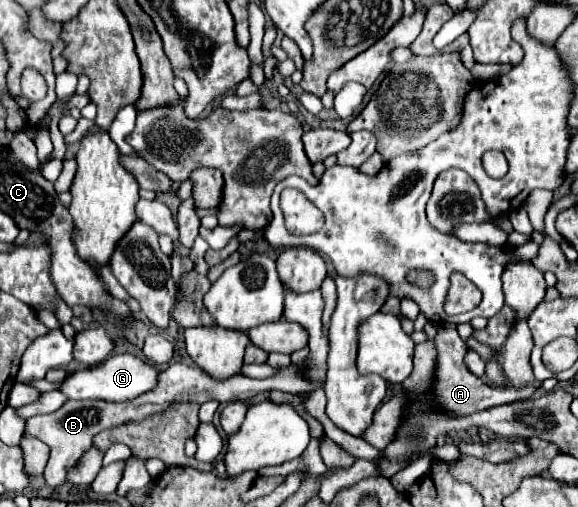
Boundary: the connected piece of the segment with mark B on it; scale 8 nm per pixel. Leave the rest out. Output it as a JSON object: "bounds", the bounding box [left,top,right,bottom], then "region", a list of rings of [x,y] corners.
{"bounds":[24,363,322,489],"region":[[[172,363],[168,369],[160,371],[158,383],[154,389],[138,395],[136,399],[124,401],[124,403],[110,403],[110,401],[66,401],[58,411],[48,413],[48,415],[36,415],[26,421],[24,435],[36,437],[44,441],[50,447],[50,461],[48,461],[48,477],[46,485],[52,489],[62,487],[68,481],[70,469],[80,461],[80,457],[92,447],[92,439],[96,433],[104,429],[118,427],[128,421],[142,421],[152,415],[164,413],[172,403],[198,403],[202,405],[204,401],[218,401],[218,403],[228,403],[228,401],[248,401],[250,397],[258,393],[268,393],[270,389],[286,391],[286,393],[300,393],[300,391],[310,391],[318,389],[322,385],[314,385],[306,377],[298,375],[294,369],[298,365],[292,363],[290,367],[284,367],[278,375],[270,379],[248,379],[248,377],[230,377],[230,381],[210,381],[210,377],[202,377],[198,367],[188,367],[182,363]]]}

